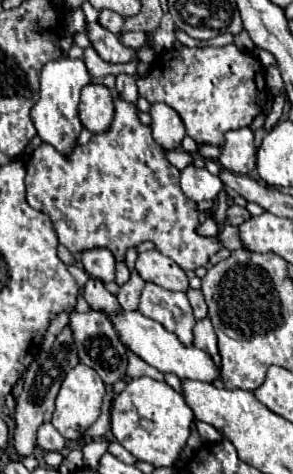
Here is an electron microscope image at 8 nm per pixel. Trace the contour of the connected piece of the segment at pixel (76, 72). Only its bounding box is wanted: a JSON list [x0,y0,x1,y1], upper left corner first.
[30,56,90,154]

